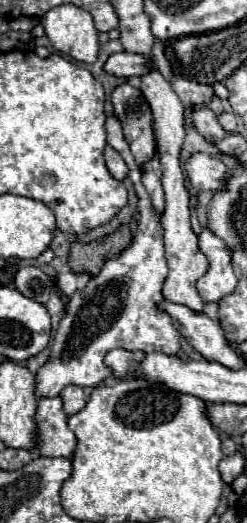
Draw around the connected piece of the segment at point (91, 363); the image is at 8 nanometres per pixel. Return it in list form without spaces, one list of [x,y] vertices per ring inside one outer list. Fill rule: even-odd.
[[[109,115],[105,121],[107,143],[121,153],[129,165],[129,179],[135,185],[139,197],[139,227],[133,243],[115,259],[109,259],[101,273],[91,277],[89,285],[83,291],[77,291],[65,309],[65,317],[59,323],[57,335],[53,339],[53,353],[49,361],[37,373],[37,397],[55,397],[67,385],[95,387],[101,381],[111,377],[111,371],[105,367],[103,359],[111,349],[123,347],[129,351],[163,351],[167,355],[179,353],[181,335],[173,327],[167,313],[157,309],[163,301],[161,287],[167,277],[167,263],[163,251],[163,227],[161,217],[153,209],[145,187],[141,185],[141,169],[137,167],[129,143],[121,133],[121,123],[115,115]]]

